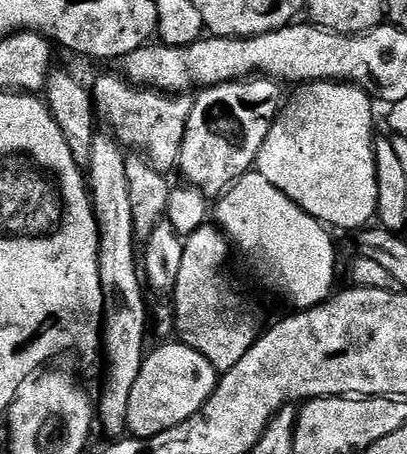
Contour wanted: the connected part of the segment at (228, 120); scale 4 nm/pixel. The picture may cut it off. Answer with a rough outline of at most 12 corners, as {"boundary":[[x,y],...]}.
{"boundary":[[254,76],[196,95],[179,174],[217,200],[283,109]]}

